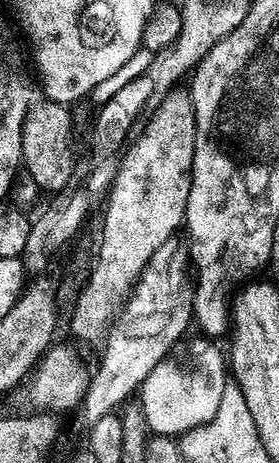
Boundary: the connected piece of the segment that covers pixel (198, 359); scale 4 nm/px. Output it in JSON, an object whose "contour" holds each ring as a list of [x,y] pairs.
{"contour":[[[211,338],[184,339],[175,345],[145,378],[137,393],[148,429],[156,436],[178,438],[213,418],[229,382],[229,360]]]}

